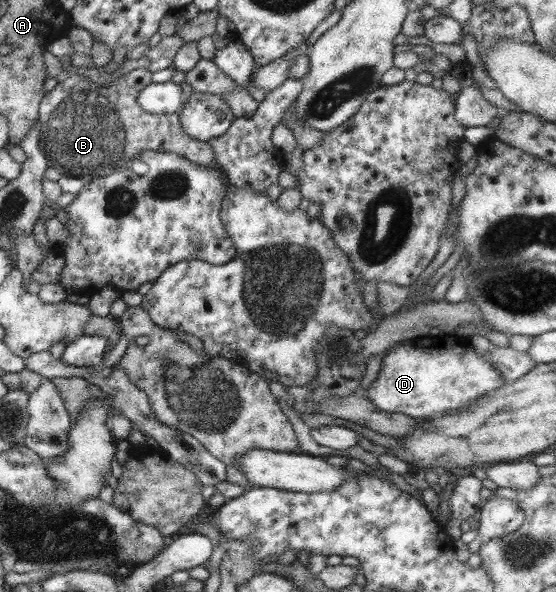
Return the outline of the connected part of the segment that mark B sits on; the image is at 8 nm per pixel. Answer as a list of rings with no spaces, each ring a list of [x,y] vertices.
[[[135,68],[130,72],[111,79],[105,85],[95,85],[87,76],[79,73],[69,74],[62,82],[58,82],[50,91],[44,93],[44,98],[38,104],[38,120],[41,124],[39,131],[39,148],[47,160],[49,168],[55,168],[60,174],[80,178],[85,184],[99,176],[122,172],[125,162],[133,159],[143,150],[163,150],[175,152],[185,160],[202,166],[215,166],[211,146],[187,136],[181,128],[178,114],[153,115],[144,112],[137,104],[137,95],[143,87],[151,84],[151,73],[143,68]]]

